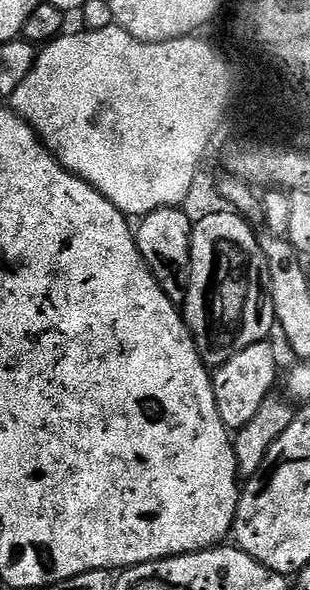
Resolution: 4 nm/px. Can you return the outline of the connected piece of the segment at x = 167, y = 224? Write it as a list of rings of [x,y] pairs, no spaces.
[[[186,208],[158,209],[148,213],[138,222],[134,230],[135,242],[149,267],[153,271],[153,279],[169,295],[174,305],[183,306],[189,295],[191,282],[191,231],[193,217],[186,213]]]

